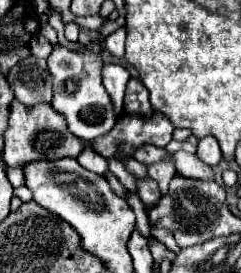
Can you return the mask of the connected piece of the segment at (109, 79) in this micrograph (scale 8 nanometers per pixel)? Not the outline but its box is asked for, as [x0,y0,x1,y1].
[101,65,129,117]

